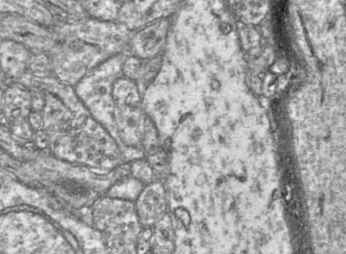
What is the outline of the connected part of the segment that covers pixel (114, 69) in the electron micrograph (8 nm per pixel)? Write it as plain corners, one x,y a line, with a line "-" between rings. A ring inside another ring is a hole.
129,51
120,52
106,61
100,63
97,67
87,73
75,86
74,91
78,98
84,103
92,117
101,124
110,136
115,140
122,155
122,161
131,163
134,160
145,159
147,154
143,147
134,147
126,145
119,135
119,131
114,118
115,103
112,96
113,83
123,76
122,65

